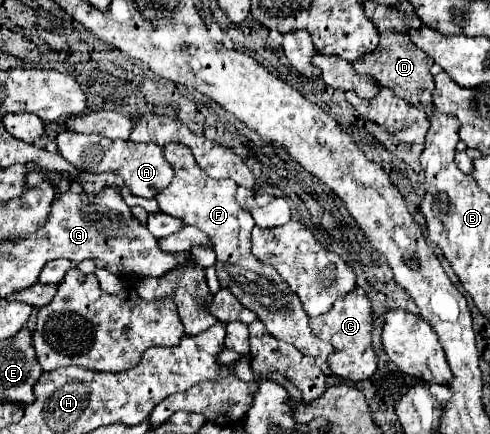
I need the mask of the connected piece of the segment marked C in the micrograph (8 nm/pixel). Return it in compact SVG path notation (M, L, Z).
M363 289L351 291L345 299L339 299L327 313L315 317L309 321L311 329L323 339L333 343L337 349L333 357L329 357L329 367L331 373L349 381L365 381L377 371L379 357L373 351L371 345L371 333L373 333L373 311L371 311L371 301L365 295Z

